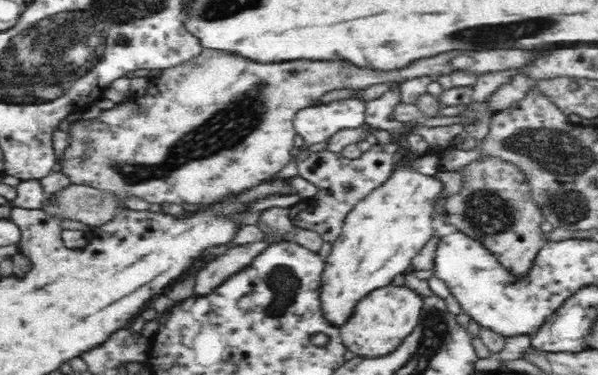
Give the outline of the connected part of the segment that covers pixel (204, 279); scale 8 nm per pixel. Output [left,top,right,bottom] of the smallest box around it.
[194,241,270,297]

